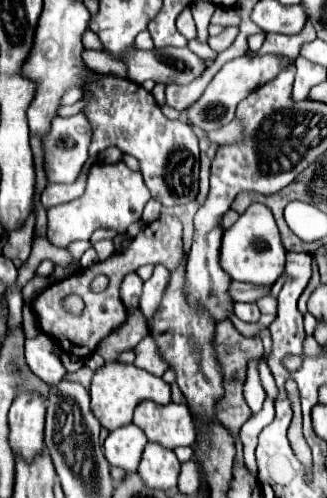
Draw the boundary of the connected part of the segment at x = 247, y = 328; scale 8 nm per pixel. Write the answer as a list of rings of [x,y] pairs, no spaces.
[[[234,313],[230,314],[229,319],[233,322],[237,330],[245,337],[257,336],[257,334],[263,330],[263,326],[261,326],[259,322],[245,323],[239,320]]]

